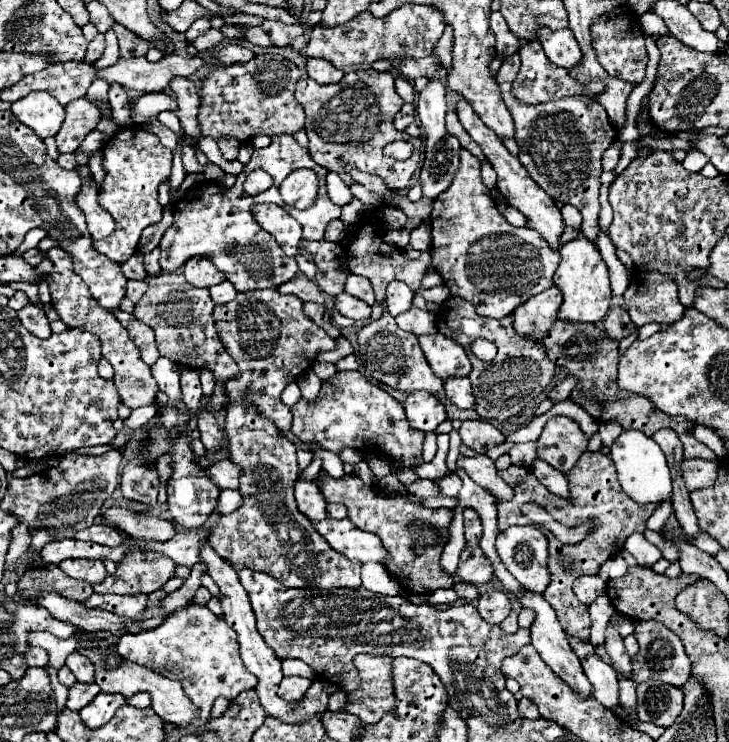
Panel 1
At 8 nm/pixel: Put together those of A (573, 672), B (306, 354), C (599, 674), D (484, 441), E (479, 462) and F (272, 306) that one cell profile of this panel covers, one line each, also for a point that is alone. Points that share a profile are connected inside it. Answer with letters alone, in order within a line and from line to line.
A
B F
C
D
E

